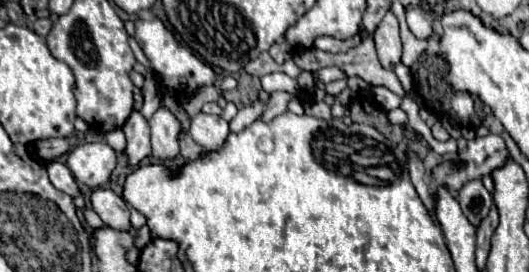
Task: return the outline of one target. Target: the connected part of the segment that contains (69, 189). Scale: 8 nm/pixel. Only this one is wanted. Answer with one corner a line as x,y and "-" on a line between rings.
51,161
51,163
47,165
47,173
49,173
51,183
53,183
59,191
63,191
63,193
67,193
67,195
71,195
71,197
83,195
81,189
79,189
79,185
77,185
77,181
75,181
75,177
73,177
73,173
71,173
69,167
63,165
61,161

